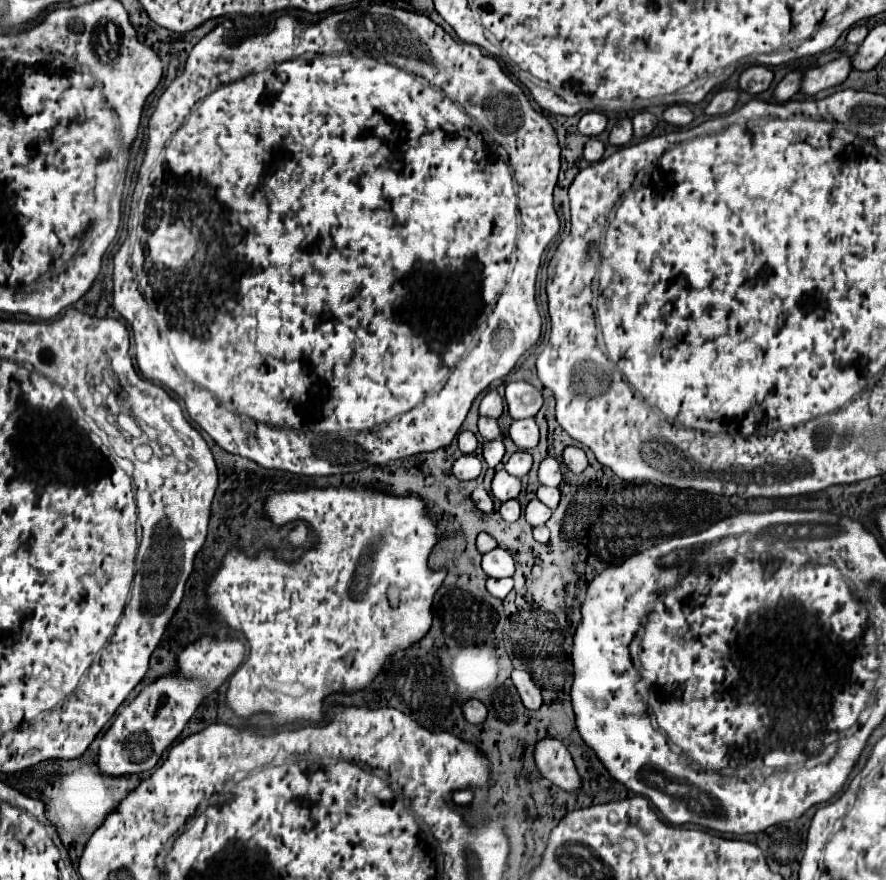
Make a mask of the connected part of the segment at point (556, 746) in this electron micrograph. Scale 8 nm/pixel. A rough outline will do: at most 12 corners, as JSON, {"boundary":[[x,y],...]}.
{"boundary":[[555,737],[535,745],[535,765],[553,785],[581,787],[567,747]]}

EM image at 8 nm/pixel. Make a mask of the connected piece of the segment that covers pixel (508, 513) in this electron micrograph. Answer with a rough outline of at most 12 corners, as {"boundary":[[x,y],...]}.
{"boundary":[[519,501],[501,505],[501,517],[509,523],[519,519]]}

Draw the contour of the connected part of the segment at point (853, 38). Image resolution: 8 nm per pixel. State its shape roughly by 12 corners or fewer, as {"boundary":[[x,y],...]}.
{"boundary":[[855,25],[847,33],[847,43],[859,45],[867,37],[865,25]]}

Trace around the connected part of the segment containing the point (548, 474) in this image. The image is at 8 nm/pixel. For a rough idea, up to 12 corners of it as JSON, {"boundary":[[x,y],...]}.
{"boundary":[[545,457],[537,477],[541,485],[559,487],[563,475],[553,457]]}

